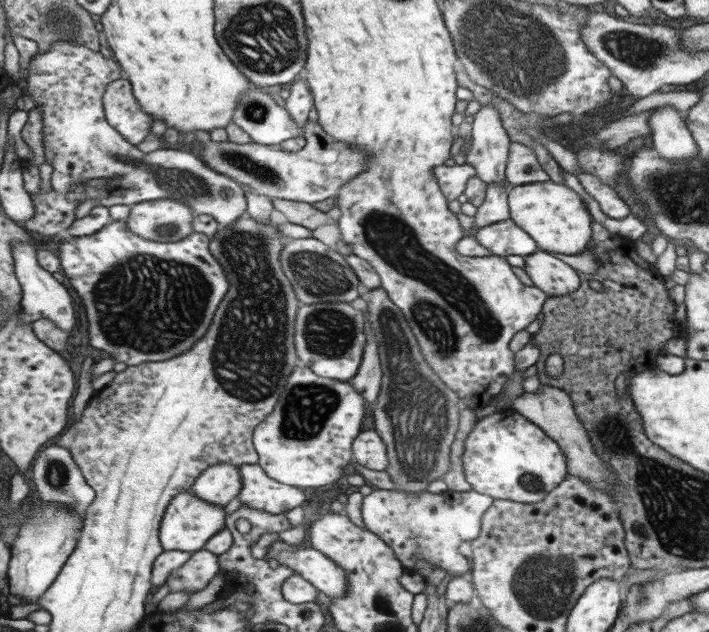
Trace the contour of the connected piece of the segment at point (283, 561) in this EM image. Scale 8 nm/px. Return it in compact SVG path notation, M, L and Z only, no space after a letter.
M275 541L268 547L267 559L275 559L285 570L297 570L317 591L330 598L342 597L347 590L347 575L343 569L313 548L297 548L297 545Z

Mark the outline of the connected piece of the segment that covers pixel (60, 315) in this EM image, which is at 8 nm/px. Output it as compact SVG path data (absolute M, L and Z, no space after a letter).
M19 241L15 243L13 254L16 262L16 275L24 290L21 302L22 309L19 313L22 316L22 321L31 324L48 318L69 333L77 322L71 292L59 280L53 278L53 273L48 272L44 266L41 266L40 260L37 258L37 245L34 242Z

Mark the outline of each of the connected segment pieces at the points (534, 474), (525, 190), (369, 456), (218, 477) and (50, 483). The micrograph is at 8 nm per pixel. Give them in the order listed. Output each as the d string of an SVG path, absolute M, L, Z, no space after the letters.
M511 408L495 410L491 415L478 419L466 434L462 447L460 459L464 479L473 490L490 495L492 499L533 504L543 500L550 490L567 477L566 457L558 443L530 419Z
M534 182L511 186L507 195L508 216L517 223L536 243L547 252L579 254L590 240L591 223L585 206L577 193L564 184L555 182Z
M373 429L361 430L353 439L352 453L359 466L369 470L386 470L386 446Z
M228 462L210 466L195 481L192 491L203 500L227 506L231 500L238 498L242 492L243 481L239 466L233 466Z
M55 444L47 447L43 452L39 453L34 460L32 476L32 480L34 481L42 502L62 502L62 504L66 504L66 506L75 506L74 509L81 517L85 517L86 520L86 514L88 514L90 506L94 504L97 491L87 482L83 471L79 468L78 462L74 459L74 455L70 450Z

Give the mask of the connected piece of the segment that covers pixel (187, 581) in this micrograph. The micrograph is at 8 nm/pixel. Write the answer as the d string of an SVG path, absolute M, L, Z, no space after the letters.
M202 549L192 554L191 558L182 568L173 570L166 581L169 592L181 590L199 592L203 590L219 573L219 556L213 552Z

